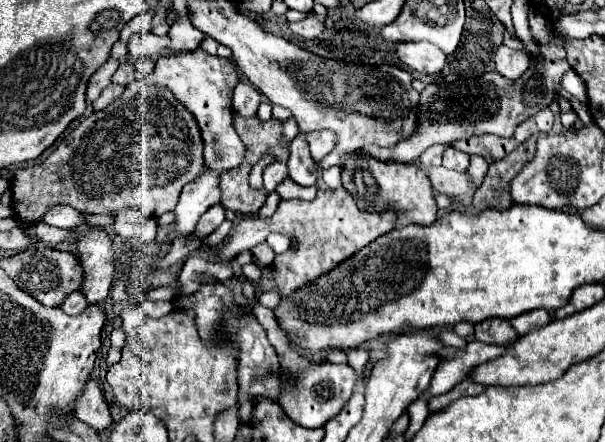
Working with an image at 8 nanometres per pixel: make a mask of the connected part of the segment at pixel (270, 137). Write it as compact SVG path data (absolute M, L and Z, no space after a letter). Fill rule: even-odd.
M234 116L234 126L236 126L236 130L242 130L242 135L239 136L246 146L244 160L252 160L252 166L266 152L272 152L278 162L288 160L288 150L282 148L282 144L280 144L280 136L282 136L280 122L274 122L274 120L260 122L256 116L252 116L252 118Z

